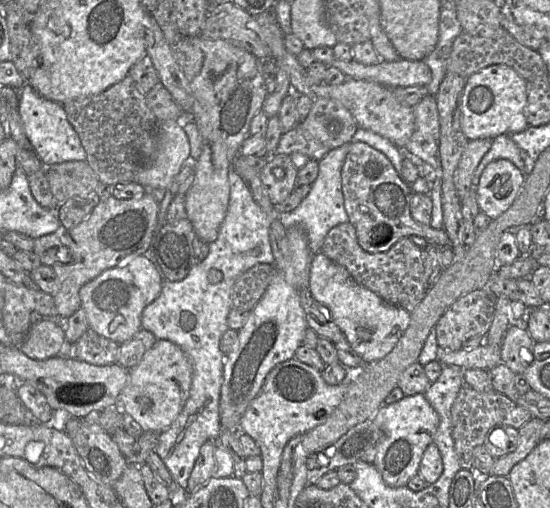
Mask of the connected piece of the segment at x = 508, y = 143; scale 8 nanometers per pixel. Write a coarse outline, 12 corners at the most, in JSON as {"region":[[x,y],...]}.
{"region":[[501,134],[482,157],[472,178],[472,190],[486,166],[507,159],[525,174],[521,151],[511,139]]}

